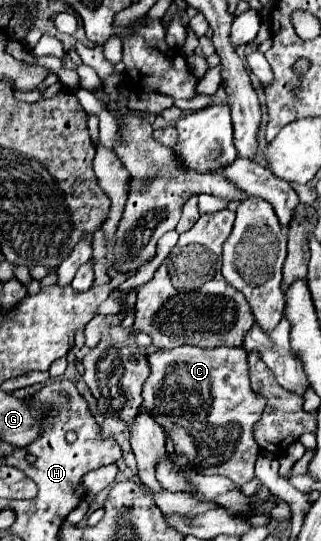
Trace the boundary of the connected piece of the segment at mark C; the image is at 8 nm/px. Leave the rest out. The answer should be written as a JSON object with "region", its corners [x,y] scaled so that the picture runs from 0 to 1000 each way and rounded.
{"region":[[[555,640],[555,643],[542,643],[542,647],[492,647],[492,651],[480,651],[480,654],[461,658],[461,669],[467,669],[474,688],[467,688],[461,702],[449,706],[449,725],[442,725],[442,732],[449,732],[449,754],[474,765],[474,773],[480,773],[511,795],[523,795],[523,802],[530,802],[530,810],[536,810],[536,817],[542,817],[542,832],[548,832],[555,839],[586,843],[592,865],[598,865],[604,872],[623,872],[623,876],[685,876],[685,880],[717,884],[717,887],[723,887],[729,895],[741,895],[741,898],[779,891],[779,887],[798,880],[798,876],[791,876],[791,858],[798,858],[798,847],[804,847],[810,828],[804,828],[804,821],[798,821],[798,813],[791,813],[791,806],[785,806],[785,791],[791,791],[791,784],[810,776],[816,758],[822,758],[822,750],[829,750],[829,739],[822,739],[816,732],[798,732],[798,728],[785,725],[779,710],[773,710],[773,669],[766,669],[766,658],[773,658],[773,654],[766,654],[754,643],[704,643],[704,640],[648,643],[648,647],[604,643],[604,640]]]}

